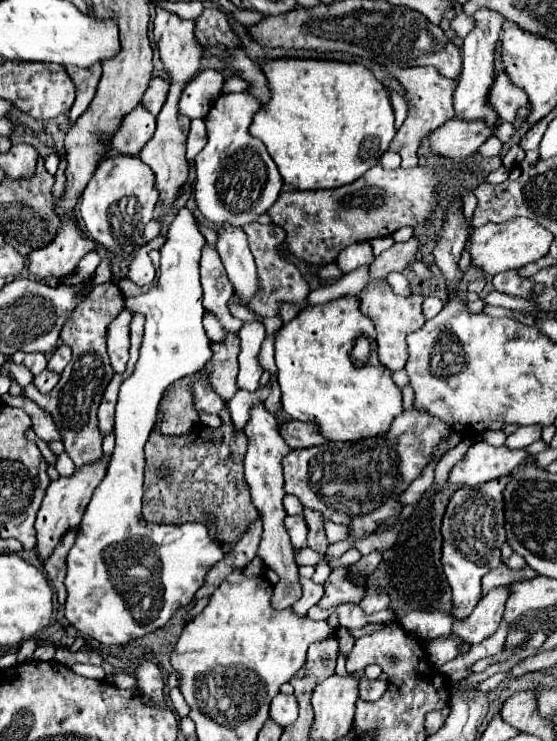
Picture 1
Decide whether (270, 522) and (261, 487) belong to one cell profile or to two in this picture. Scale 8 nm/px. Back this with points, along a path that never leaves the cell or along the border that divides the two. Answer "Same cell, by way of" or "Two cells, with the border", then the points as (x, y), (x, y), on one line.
Same cell, by way of (268, 505)

